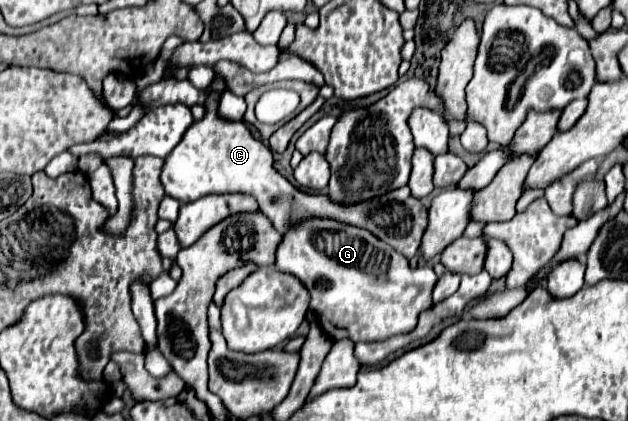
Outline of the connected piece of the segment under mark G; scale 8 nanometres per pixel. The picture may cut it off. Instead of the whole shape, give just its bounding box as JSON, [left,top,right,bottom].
[276,220,436,342]

